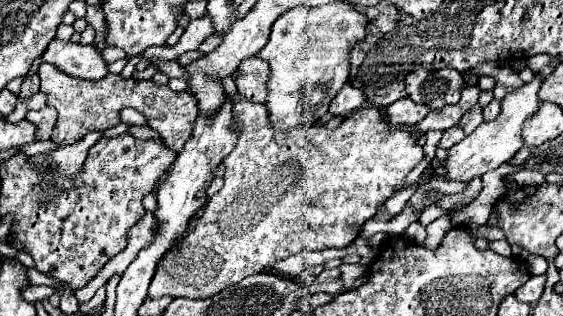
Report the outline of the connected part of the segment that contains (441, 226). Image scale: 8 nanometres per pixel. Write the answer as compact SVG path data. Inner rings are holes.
M448 215L441 216L426 227L428 234L421 245L433 250L433 248L436 248L441 243L444 235L451 228L453 226L450 222L450 217Z

